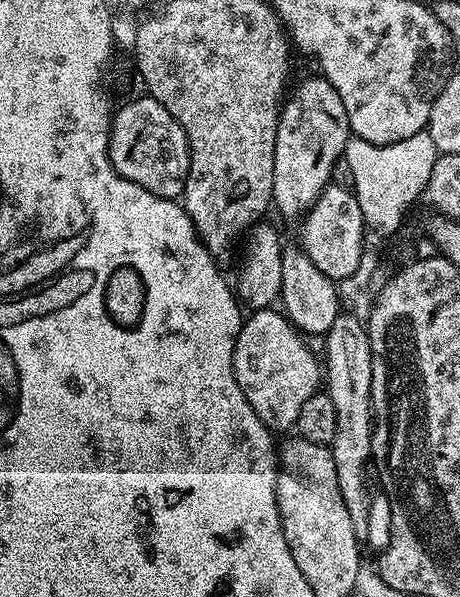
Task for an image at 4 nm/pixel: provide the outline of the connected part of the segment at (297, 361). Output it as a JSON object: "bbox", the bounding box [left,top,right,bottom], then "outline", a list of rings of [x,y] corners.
{"bbox":[233,309,321,432],"outline":[[[255,309],[244,318],[233,349],[233,369],[241,393],[253,405],[253,413],[272,432],[291,431],[301,409],[321,387],[321,363],[307,348],[308,340],[279,309]]]}

